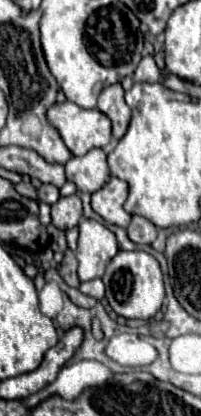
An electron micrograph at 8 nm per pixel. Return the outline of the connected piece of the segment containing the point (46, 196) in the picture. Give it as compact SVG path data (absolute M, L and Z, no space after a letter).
M42 184L40 190L38 190L38 196L40 196L40 202L54 204L54 202L60 198L60 192L58 192L58 188L52 186L52 184Z

